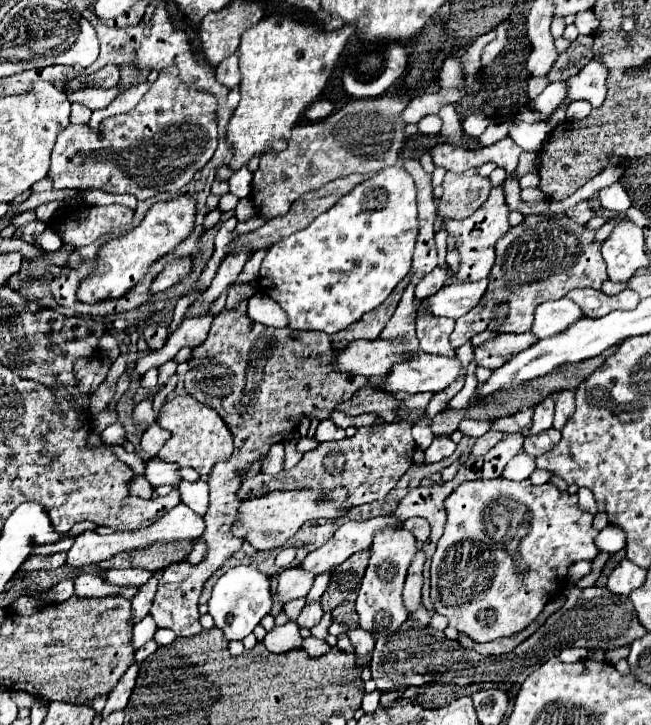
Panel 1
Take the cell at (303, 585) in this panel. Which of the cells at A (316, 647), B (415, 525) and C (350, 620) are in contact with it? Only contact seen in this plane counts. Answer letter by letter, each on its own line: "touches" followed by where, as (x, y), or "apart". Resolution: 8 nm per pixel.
A: apart
B: apart
C: apart

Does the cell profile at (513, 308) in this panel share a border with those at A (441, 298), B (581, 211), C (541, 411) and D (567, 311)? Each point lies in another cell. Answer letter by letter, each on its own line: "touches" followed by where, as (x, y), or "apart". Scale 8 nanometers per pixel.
A: touches (477, 303)
B: touches (572, 220)
C: apart
D: touches (539, 305)

